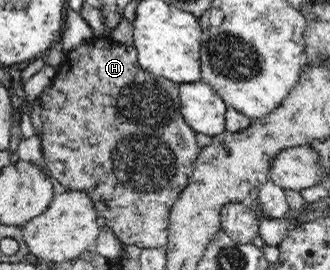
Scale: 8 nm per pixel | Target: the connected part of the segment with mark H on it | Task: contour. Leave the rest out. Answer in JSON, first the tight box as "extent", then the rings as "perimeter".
{"extent":[39,38,202,248],"perimeter":[[[104,38],[101,40],[93,39],[67,52],[64,60],[57,68],[55,79],[43,91],[43,96],[41,97],[42,131],[39,133],[39,136],[47,169],[51,171],[52,177],[60,185],[61,190],[83,191],[91,198],[96,211],[99,215],[106,217],[106,225],[113,230],[115,236],[122,242],[122,245],[139,248],[161,248],[167,246],[170,235],[169,216],[172,205],[190,182],[194,163],[202,149],[195,138],[197,132],[182,116],[178,87],[178,83],[153,75],[143,69],[139,65],[136,47],[133,44],[121,44],[110,38]]]}

